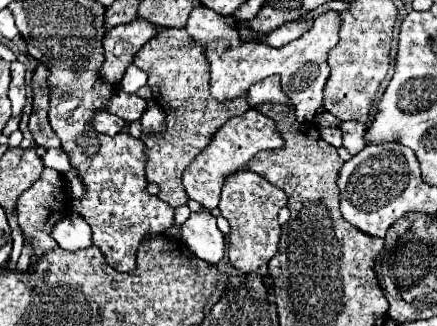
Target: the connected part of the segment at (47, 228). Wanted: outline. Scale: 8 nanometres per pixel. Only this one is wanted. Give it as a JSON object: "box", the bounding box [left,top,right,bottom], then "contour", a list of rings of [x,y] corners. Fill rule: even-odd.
{"box":[17,168,71,274],"contour":[[[45,168],[41,178],[27,190],[21,194],[19,202],[17,202],[17,216],[19,216],[19,226],[23,228],[25,234],[25,244],[31,244],[33,248],[33,256],[31,256],[31,266],[29,272],[33,274],[33,266],[41,260],[41,256],[49,250],[57,248],[57,242],[51,238],[51,232],[55,228],[55,224],[59,220],[63,220],[69,214],[69,202],[71,202],[71,194],[65,186],[65,178],[61,172],[53,170],[53,168]],[[57,196],[63,196],[63,200],[57,200]]]}

